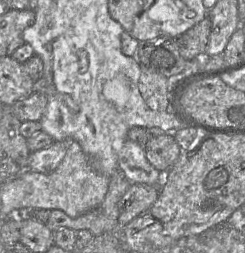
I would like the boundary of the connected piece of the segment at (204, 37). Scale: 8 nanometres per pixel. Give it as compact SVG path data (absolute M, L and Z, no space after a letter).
M208 16L176 38L180 55L189 63L197 62L206 55L211 33L211 21Z

